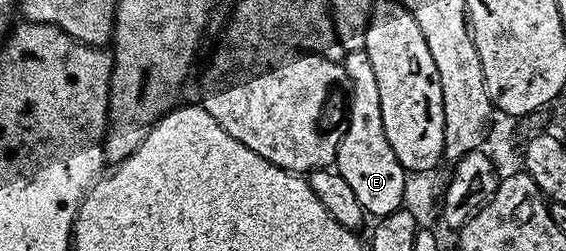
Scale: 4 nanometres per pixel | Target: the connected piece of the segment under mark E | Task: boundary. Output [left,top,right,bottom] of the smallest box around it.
[336,49,407,219]

